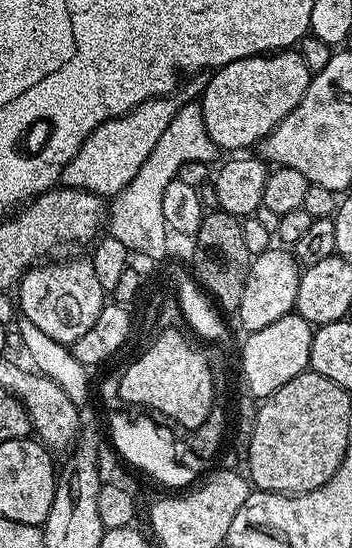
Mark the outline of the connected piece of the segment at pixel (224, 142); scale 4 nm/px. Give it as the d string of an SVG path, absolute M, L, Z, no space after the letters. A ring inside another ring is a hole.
M295 50L287 51L291 52L279 52L276 56L255 54L255 68L251 68L251 100L255 100L255 104L267 104L267 112L259 112L259 116L251 116L251 120L239 120L239 100L243 100L243 96L239 96L239 88L235 88L235 84L239 84L239 72L226 65L223 67L223 80L227 80L227 100L223 100L223 108L211 108L211 112L207 112L207 116L211 116L211 131L208 133L220 149L247 148L250 144L257 143L259 139L270 137L273 129L283 123L283 119L301 102L313 72L312 69L307 69L306 62L295 53ZM239 124L259 124L259 128L239 128Z

